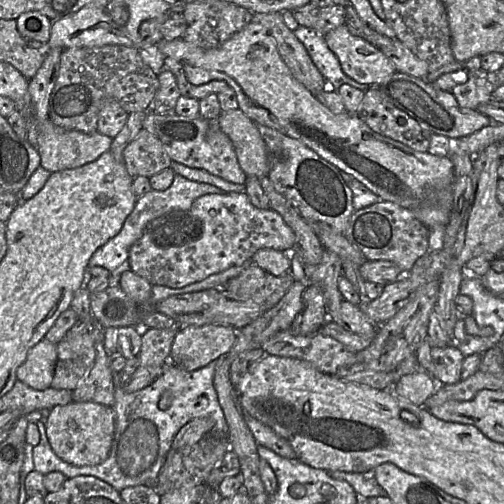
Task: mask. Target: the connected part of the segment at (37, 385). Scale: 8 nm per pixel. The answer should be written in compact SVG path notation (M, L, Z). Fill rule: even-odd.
M43 339L34 345L25 361L17 368L17 380L36 389L51 387L57 362L57 344Z

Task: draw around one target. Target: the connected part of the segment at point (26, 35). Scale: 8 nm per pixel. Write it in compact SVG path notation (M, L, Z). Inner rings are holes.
M36 12L22 13L17 19L17 30L25 43L35 49L45 49L51 36L52 21Z

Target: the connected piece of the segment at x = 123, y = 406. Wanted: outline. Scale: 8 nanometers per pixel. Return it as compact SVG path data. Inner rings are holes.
M168 361L162 367L161 374L151 384L132 393L124 391L118 374L113 373L115 433L107 458L99 464L75 466L60 459L49 444L44 425L46 418L42 420L39 411L26 414L27 421L35 423L40 432L40 441L33 446L34 470L43 475L58 471L67 478L94 476L121 491L126 487L151 485L157 481L176 433L192 419L211 418L216 432L223 432L227 436L228 424L213 384L216 362L193 371L183 370ZM168 390L174 397L169 407L163 410L159 407L159 402L163 393Z

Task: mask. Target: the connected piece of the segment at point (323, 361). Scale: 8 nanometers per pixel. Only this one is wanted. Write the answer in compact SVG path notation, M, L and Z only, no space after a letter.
M290 330L278 332L263 342L262 348L268 354L305 360L319 371L333 375L342 367L356 363L357 352L350 351L342 343L324 335L320 330L307 336L293 335Z

